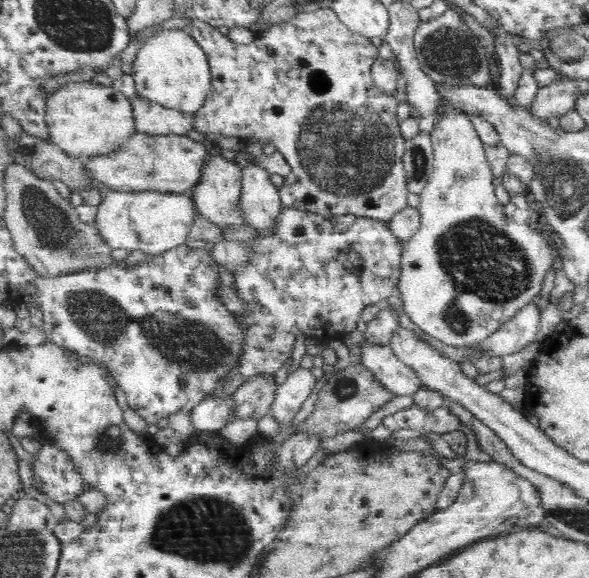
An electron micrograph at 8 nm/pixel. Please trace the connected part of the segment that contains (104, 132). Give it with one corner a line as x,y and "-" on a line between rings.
90,80
59,86
49,97
47,108
50,140
67,156
83,161
116,153
137,130
132,98

